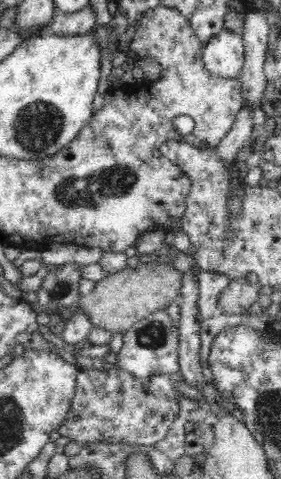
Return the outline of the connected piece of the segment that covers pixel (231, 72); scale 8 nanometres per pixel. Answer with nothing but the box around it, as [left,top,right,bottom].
[203,28,245,79]

